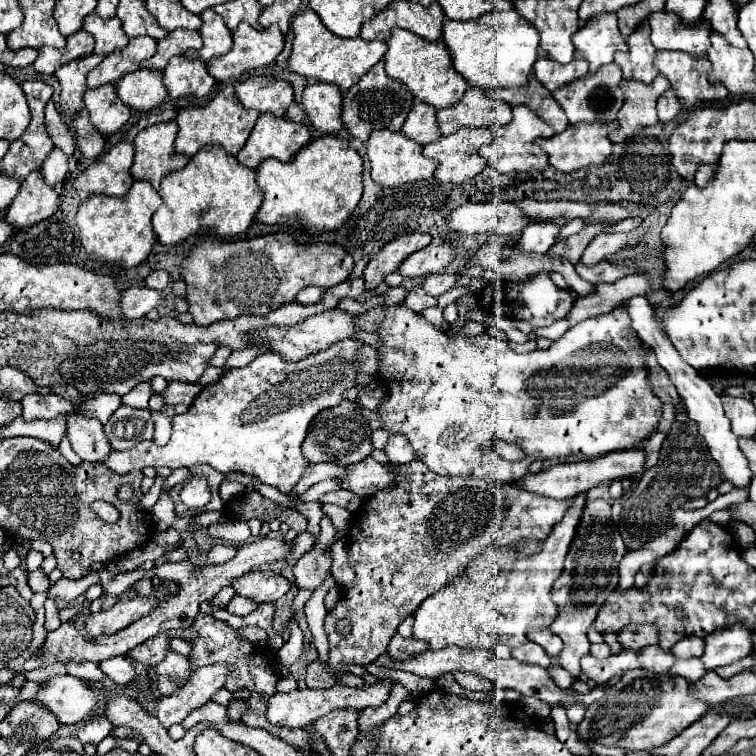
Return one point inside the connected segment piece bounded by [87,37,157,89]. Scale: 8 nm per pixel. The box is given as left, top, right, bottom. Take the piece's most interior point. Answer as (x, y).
(113, 67)

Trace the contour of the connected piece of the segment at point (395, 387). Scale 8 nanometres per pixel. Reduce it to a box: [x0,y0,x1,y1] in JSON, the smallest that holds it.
[375,305,663,483]

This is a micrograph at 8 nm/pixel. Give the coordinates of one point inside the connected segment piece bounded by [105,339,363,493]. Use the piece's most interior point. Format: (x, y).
(253, 420)

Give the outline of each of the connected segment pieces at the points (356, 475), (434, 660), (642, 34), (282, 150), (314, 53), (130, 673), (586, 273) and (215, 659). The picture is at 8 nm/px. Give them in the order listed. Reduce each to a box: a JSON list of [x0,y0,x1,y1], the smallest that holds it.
[[337,457,397,495],[377,647,571,705],[619,23,659,81],[237,113,309,169],[289,9,387,91],[99,657,135,685],[575,261,635,285],[189,613,311,751]]

